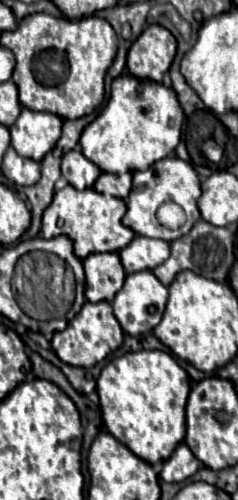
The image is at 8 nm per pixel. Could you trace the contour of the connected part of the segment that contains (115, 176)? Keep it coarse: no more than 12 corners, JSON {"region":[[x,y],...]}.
{"region":[[102,171],[94,189],[104,195],[126,199],[134,171]]}

